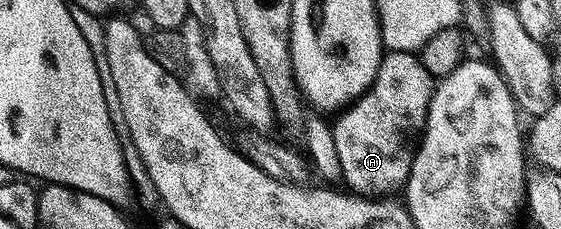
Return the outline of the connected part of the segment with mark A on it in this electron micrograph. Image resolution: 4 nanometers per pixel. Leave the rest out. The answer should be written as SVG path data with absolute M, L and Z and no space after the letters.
M388 50L381 57L380 67L376 73L376 78L372 82L372 86L364 93L361 98L356 99L351 106L347 107L339 115L337 122L331 123L332 135L334 136L334 148L338 150L338 164L340 165L340 176L343 185L347 187L351 193L357 196L392 196L395 190L403 191L408 185L408 177L412 171L412 160L416 156L416 147L424 133L424 125L428 119L428 109L430 108L430 100L434 89L434 79L430 72L426 72L426 68L420 62L419 57L411 50Z

